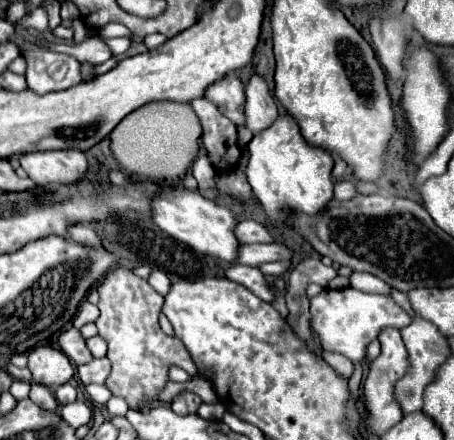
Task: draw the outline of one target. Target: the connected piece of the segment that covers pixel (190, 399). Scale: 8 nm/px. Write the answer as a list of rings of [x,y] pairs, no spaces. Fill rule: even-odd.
[[[184,392],[184,394],[180,394],[180,396],[170,404],[170,408],[172,408],[176,414],[194,414],[200,404],[202,404],[202,400],[200,400],[196,394]]]

